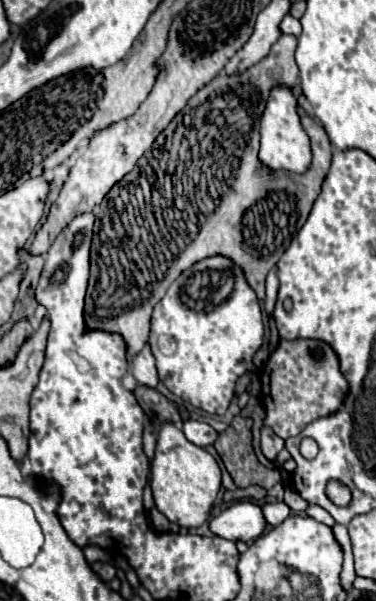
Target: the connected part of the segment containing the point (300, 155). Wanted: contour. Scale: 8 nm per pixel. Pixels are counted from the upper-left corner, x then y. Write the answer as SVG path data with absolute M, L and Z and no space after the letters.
M274 85L266 99L266 107L260 119L260 151L258 159L264 167L272 171L292 171L306 173L312 163L310 137L302 127L302 119L298 115L298 97L286 85Z

